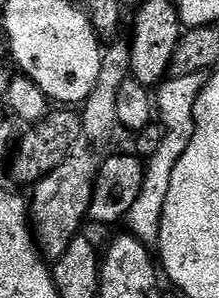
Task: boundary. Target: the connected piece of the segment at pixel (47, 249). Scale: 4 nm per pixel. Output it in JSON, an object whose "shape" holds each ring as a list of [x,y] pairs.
{"shape":[[[114,39],[110,43],[114,44],[102,51],[99,78],[80,109],[81,133],[71,154],[67,154],[63,166],[57,166],[51,174],[38,180],[32,189],[31,224],[35,229],[37,246],[49,262],[63,258],[63,254],[67,254],[67,246],[75,242],[75,238],[84,229],[81,227],[87,224],[97,175],[107,158],[114,155],[113,143],[117,140],[117,132],[122,131],[118,113],[119,86],[130,79],[131,50],[130,41],[121,39]]]}

